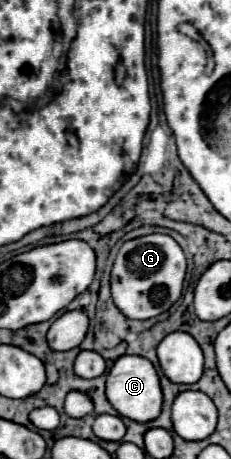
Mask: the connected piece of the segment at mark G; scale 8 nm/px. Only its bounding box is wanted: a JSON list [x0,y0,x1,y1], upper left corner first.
[112,233,186,319]

